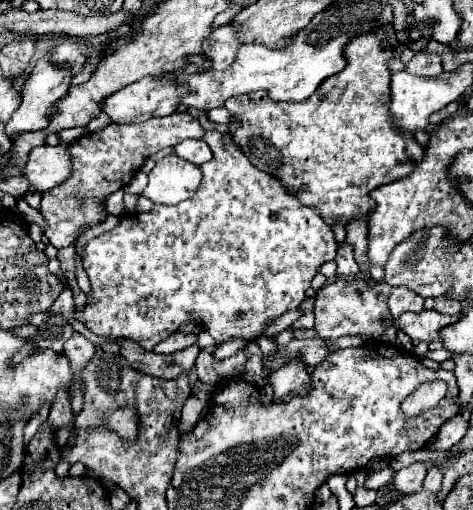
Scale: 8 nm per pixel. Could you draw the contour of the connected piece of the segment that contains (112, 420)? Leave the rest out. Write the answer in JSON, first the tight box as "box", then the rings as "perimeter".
{"box":[106,408,138,440],"perimeter":[[[130,408],[116,410],[106,416],[106,426],[110,430],[118,432],[126,440],[134,440],[136,432],[138,432],[138,418],[136,418],[134,410],[130,410]]]}

